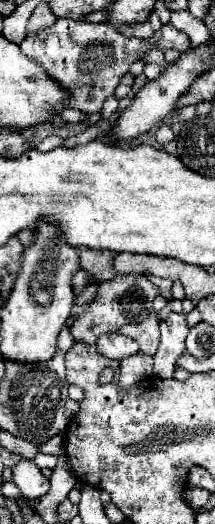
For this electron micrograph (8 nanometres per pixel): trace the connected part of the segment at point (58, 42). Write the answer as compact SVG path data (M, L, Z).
M58 18L56 24L48 30L38 30L28 34L20 50L24 56L36 60L56 82L60 82L68 92L72 94L68 98L68 108L78 108L84 114L94 114L102 110L102 104L106 98L110 98L120 84L120 78L128 72L130 64L144 58L148 50L160 48L160 50L178 50L190 46L190 40L184 32L176 30L172 24L162 26L150 40L138 40L138 38L126 38L118 30L114 30L110 24L90 24L90 22Z

